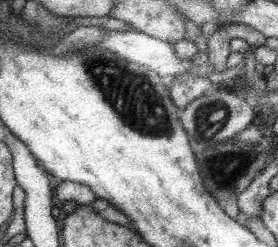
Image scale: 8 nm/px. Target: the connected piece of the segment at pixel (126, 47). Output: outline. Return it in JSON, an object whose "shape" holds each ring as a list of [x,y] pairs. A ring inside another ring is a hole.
{"shape":[[[132,30],[105,31],[105,37],[101,38],[98,47],[110,51],[112,54],[129,63],[146,67],[147,69],[154,71],[156,75],[162,76],[164,79],[174,75],[184,74],[185,72],[206,78],[207,75],[214,72],[212,63],[207,62],[204,63],[204,65],[200,65],[200,67],[195,67],[195,65],[192,64],[192,61],[183,61],[182,59],[179,59],[172,50],[173,45],[171,43]]]}

